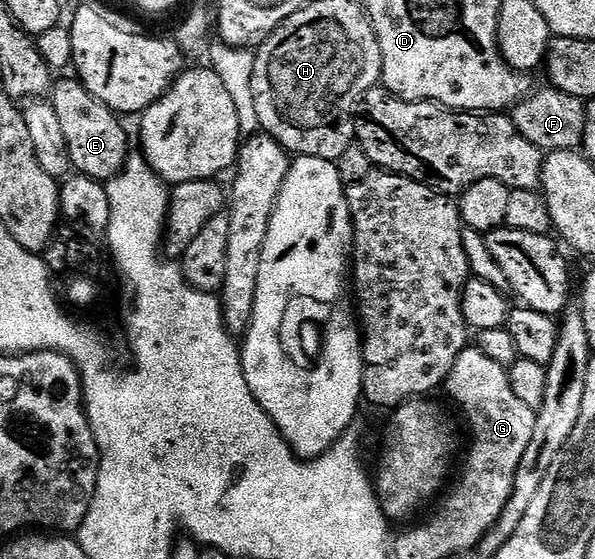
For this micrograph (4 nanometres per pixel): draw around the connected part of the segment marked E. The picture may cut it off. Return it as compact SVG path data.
M78 79L55 82L50 100L58 119L62 122L62 131L66 134L66 147L70 147L72 168L81 177L89 177L101 183L107 183L117 177L128 164L128 133L124 130L121 118L102 99L94 99L90 91Z

